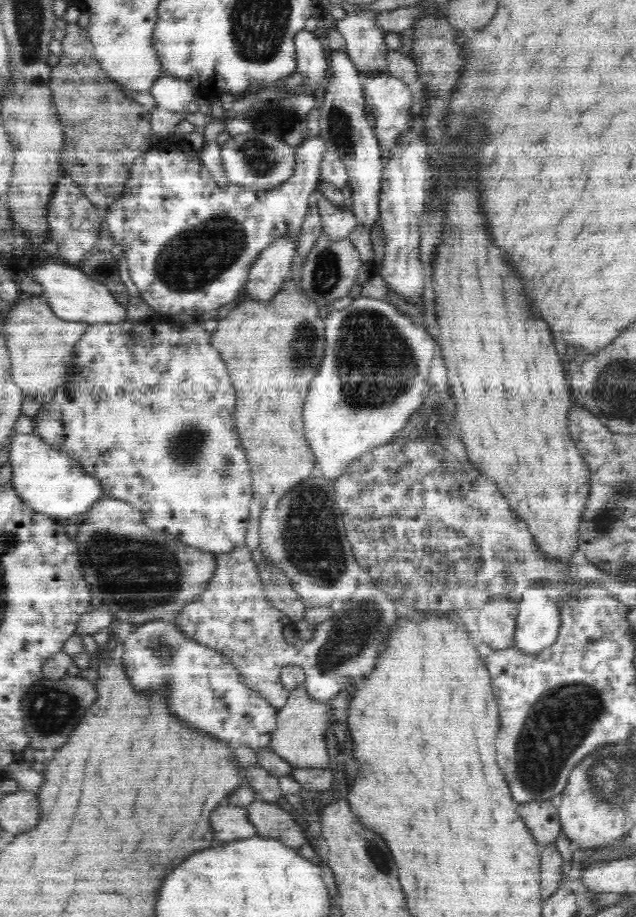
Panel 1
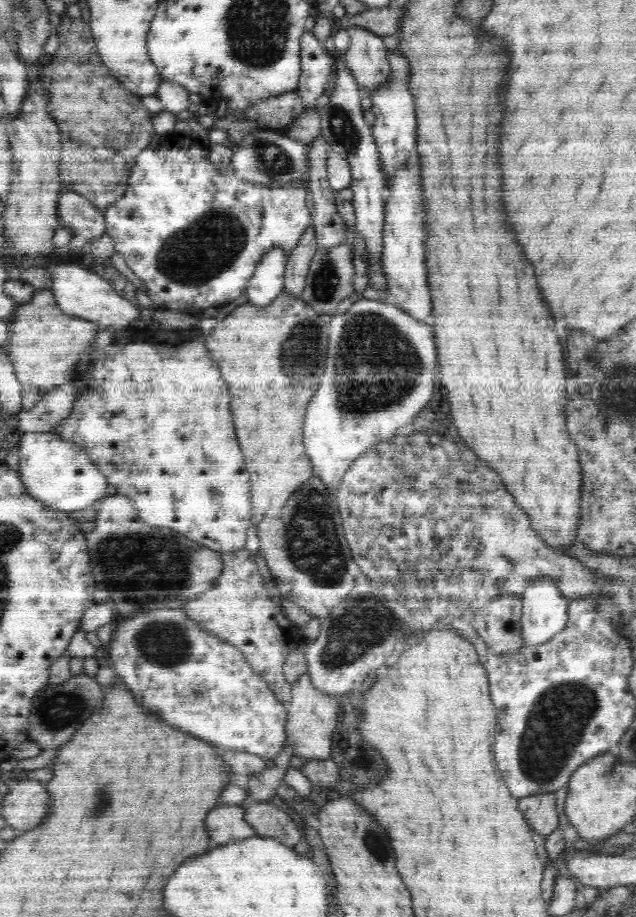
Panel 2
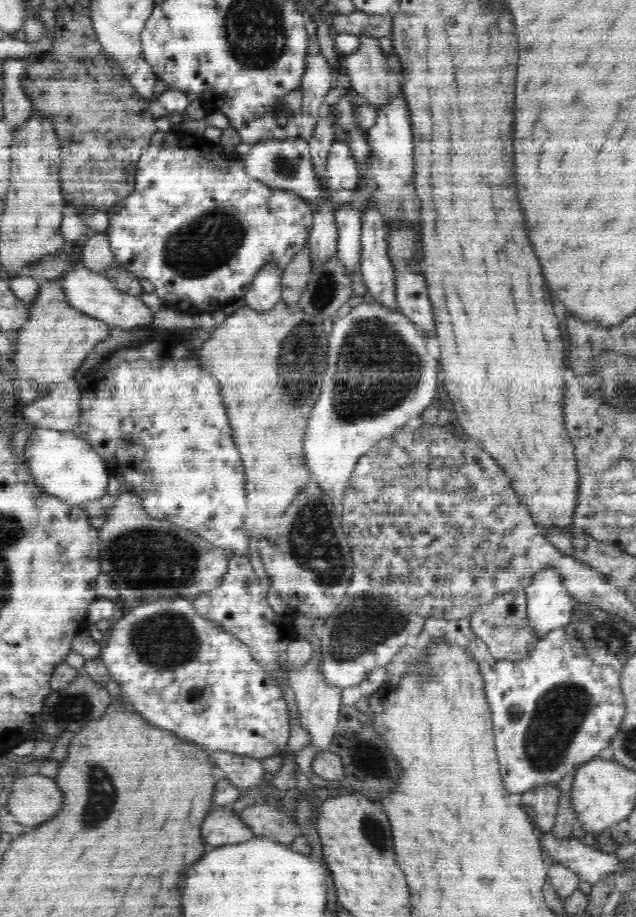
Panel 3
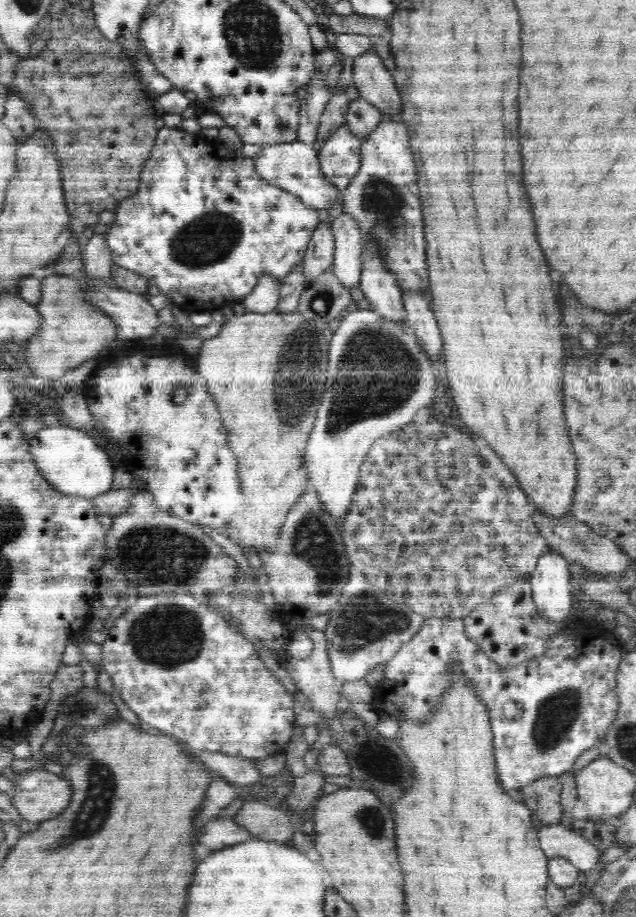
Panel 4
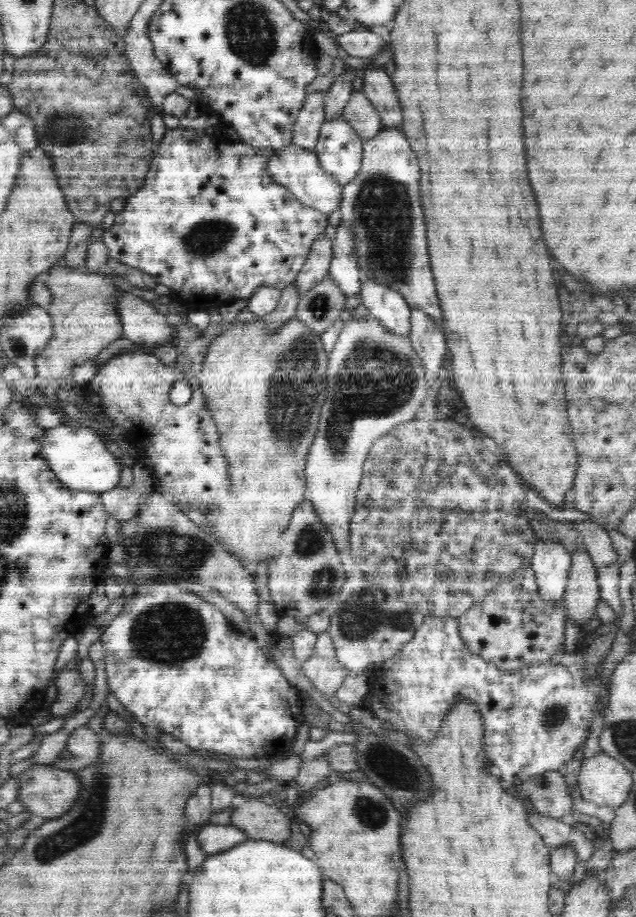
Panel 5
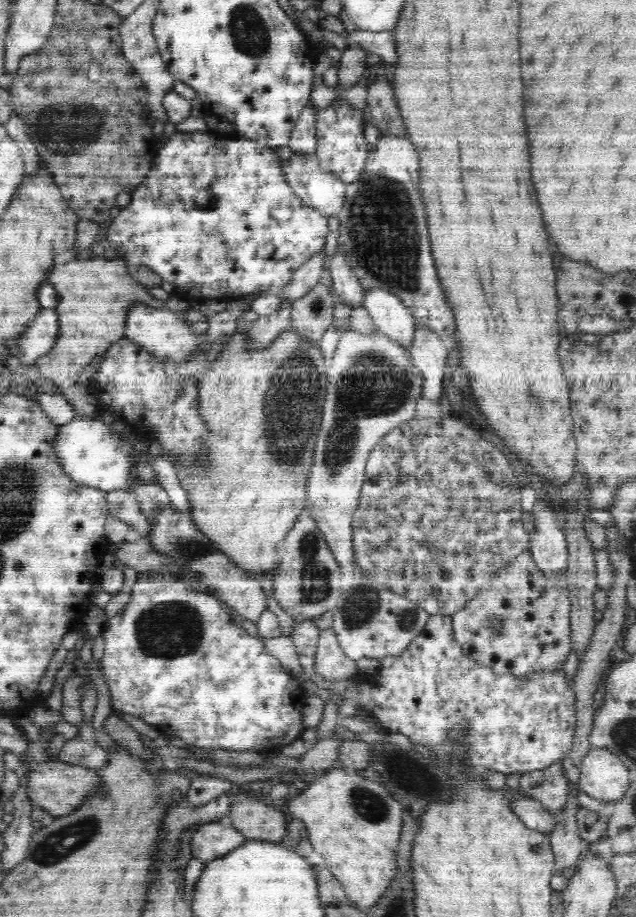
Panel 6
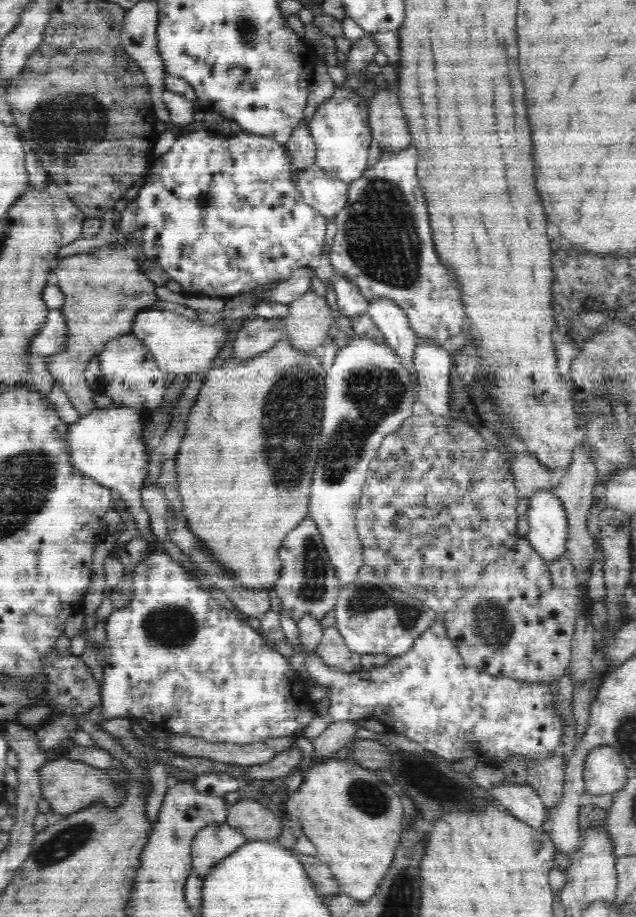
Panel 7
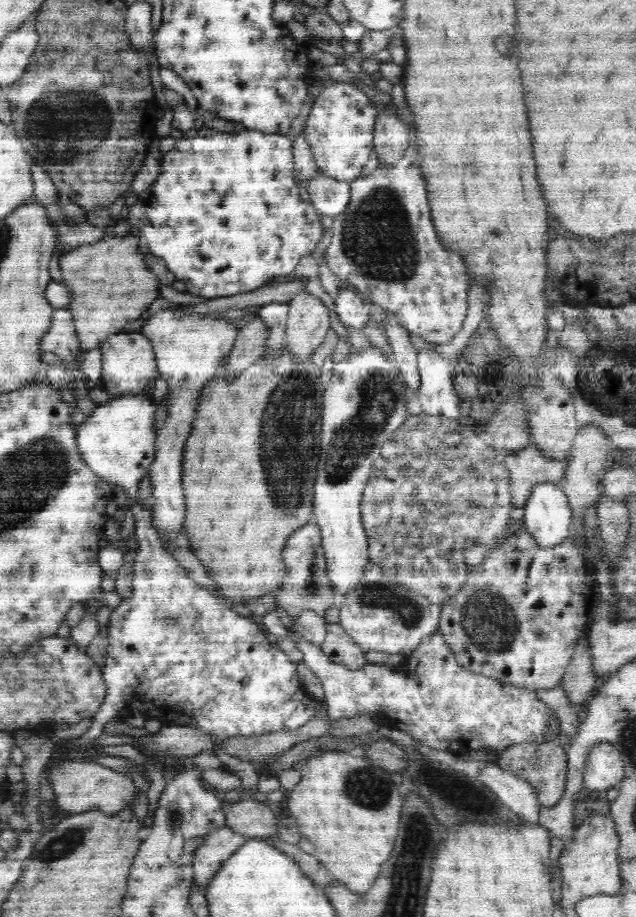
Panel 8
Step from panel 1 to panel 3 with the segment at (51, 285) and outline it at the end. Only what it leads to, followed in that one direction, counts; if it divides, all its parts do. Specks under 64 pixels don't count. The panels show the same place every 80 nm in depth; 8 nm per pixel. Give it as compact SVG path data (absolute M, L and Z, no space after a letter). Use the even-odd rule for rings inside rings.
M78 265L67 270L60 279L63 283L63 290L66 290L67 303L70 306L83 311L84 314L91 315L92 318L98 318L112 327L118 326L122 330L132 330L132 328L138 328L153 320L150 309L144 305L140 297L118 290L102 273Z

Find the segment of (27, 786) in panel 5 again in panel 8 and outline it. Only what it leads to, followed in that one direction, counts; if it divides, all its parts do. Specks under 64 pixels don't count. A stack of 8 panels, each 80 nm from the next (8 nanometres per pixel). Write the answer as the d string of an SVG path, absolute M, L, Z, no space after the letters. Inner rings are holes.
M62 760L53 763L47 773L44 784L52 786L56 804L64 812L83 813L100 809L100 812L111 815L122 812L136 798L136 786L128 776L118 776L111 767L95 762Z

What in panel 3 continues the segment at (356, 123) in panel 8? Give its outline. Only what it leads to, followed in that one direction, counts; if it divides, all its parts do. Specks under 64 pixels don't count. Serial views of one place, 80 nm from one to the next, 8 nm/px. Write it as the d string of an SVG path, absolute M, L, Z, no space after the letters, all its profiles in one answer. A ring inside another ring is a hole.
M342 139L334 140L329 147L326 162L325 176L332 191L356 188L360 166L346 142Z

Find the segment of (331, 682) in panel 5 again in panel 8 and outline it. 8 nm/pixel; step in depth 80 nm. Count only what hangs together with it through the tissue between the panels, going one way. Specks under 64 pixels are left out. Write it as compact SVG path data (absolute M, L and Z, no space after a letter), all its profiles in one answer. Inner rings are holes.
M328 623L325 640L319 648L332 662L343 663L352 670L358 670L367 664L368 650L356 644L341 623Z

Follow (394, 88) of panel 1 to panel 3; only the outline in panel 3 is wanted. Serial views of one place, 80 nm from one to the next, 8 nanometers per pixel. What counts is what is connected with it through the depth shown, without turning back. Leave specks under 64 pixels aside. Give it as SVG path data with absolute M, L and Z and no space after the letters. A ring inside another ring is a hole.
M402 94L395 101L388 102L386 106L376 107L376 111L378 111L376 124L367 131L369 162L365 163L365 168L368 164L368 170L364 174L366 186L362 186L362 192L356 192L356 198L350 203L350 208L360 211L360 214L376 209L380 217L386 218L388 222L404 218L416 226L422 241L421 222L418 222L420 199L414 190L404 190L410 182L413 182L415 171L412 121L410 121L408 103Z

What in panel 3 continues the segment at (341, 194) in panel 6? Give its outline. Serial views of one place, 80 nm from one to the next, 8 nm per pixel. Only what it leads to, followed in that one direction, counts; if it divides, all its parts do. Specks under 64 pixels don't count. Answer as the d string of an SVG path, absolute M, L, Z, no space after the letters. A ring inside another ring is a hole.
M300 137L262 140L252 143L250 150L242 156L247 173L272 189L292 191L303 199L320 200L325 194L314 174L309 144Z

